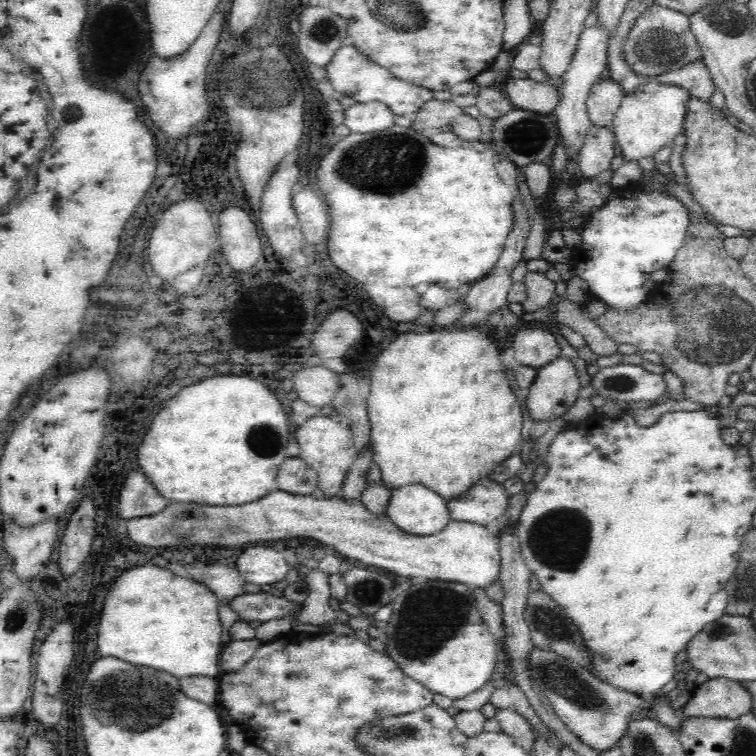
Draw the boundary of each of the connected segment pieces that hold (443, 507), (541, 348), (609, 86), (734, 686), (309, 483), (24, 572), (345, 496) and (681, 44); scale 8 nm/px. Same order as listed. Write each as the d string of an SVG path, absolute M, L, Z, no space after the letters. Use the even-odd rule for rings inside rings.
M406 484L391 489L385 514L406 534L436 534L450 522L446 501L423 484Z
M520 328L510 342L514 357L521 365L540 368L561 356L556 333L548 329Z
M598 78L586 100L587 113L594 126L613 126L615 114L619 109L622 97L622 87L609 79Z
M720 677L698 685L695 694L677 713L684 719L738 719L752 710L752 695L748 693L745 682Z
M287 456L278 469L278 489L284 492L304 496L316 492L319 488L317 472L299 456Z
M46 520L38 526L20 528L4 522L4 550L12 556L12 572L18 580L32 580L42 574L54 542L58 538L58 520Z
M371 442L356 454L352 466L345 476L340 495L342 500L355 500L358 502L362 496L362 490L367 484L367 472L373 463L373 452Z
M662 5L648 8L630 29L622 54L632 71L638 75L657 75L668 70L680 70L688 62L703 58L701 46L692 34L689 16Z

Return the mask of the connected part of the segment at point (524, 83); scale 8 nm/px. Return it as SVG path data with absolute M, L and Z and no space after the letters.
M508 76L503 89L515 107L538 114L551 115L561 97L560 88L547 82Z

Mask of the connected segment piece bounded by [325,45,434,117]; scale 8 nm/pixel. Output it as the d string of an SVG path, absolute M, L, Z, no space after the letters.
M354 45L340 47L335 50L334 56L325 66L325 70L329 91L341 92L352 97L356 100L356 103L383 102L386 106L389 106L392 114L396 114L396 116L413 117L422 105L433 99L433 90L394 78L389 70L360 54Z

